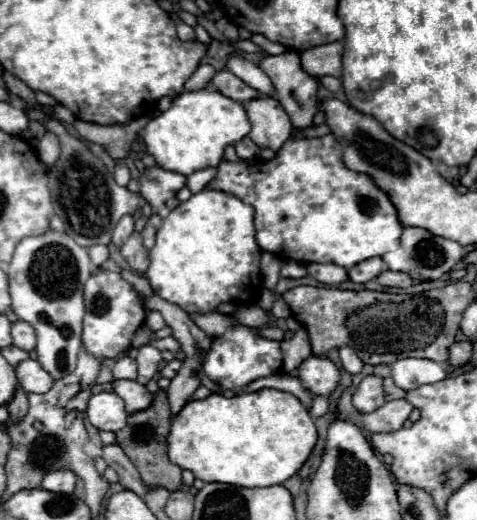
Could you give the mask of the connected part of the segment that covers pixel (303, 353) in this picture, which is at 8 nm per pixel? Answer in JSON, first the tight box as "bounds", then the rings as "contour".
{"bounds":[282,328,312,372],"contour":[[[300,328],[290,340],[282,340],[282,352],[284,352],[282,370],[284,372],[294,372],[304,362],[304,358],[308,358],[312,354],[306,330]]]}

